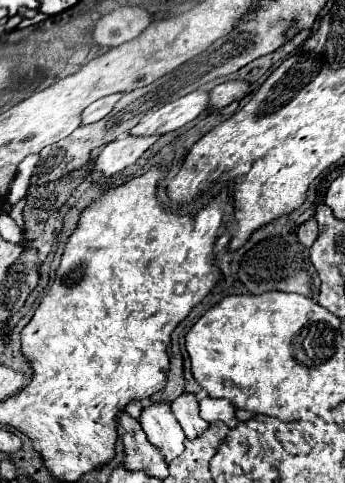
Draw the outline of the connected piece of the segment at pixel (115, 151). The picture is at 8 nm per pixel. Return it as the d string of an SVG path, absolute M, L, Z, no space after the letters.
M125 134L101 148L101 154L95 160L95 170L103 172L105 176L113 176L123 172L127 166L135 164L141 154L157 142L159 136L131 136Z

